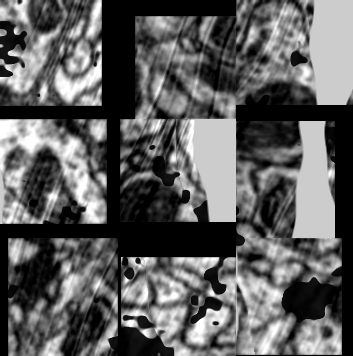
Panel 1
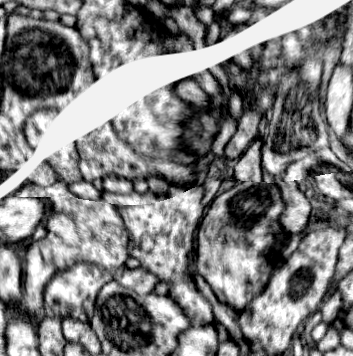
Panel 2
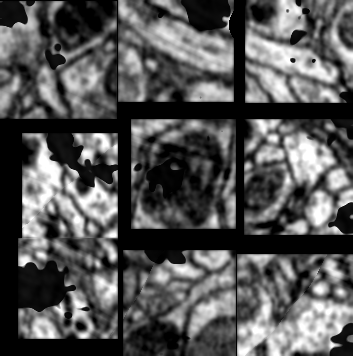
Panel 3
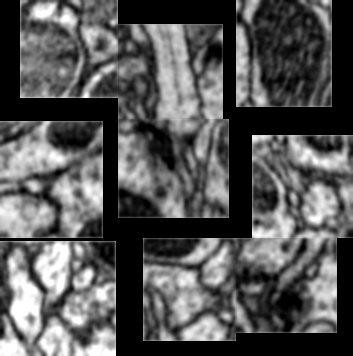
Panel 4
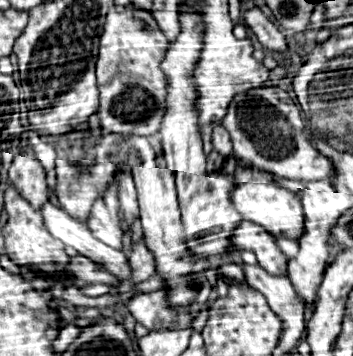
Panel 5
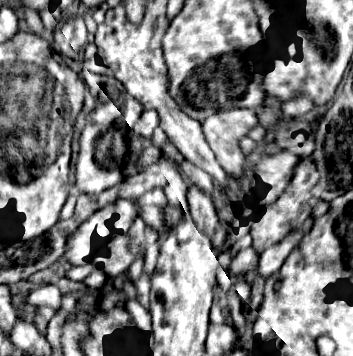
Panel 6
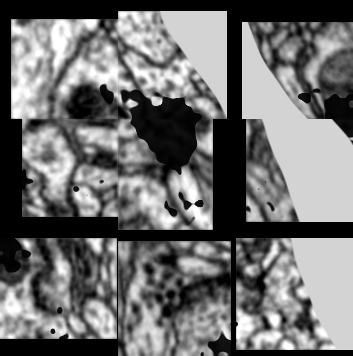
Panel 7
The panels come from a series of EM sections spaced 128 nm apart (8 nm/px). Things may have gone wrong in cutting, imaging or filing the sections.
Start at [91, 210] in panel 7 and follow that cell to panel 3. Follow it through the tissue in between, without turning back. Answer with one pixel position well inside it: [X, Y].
[275, 14]

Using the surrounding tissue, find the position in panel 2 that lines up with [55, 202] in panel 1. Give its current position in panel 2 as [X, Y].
[147, 147]

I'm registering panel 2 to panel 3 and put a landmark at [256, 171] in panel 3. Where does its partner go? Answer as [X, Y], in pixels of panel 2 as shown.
[135, 299]

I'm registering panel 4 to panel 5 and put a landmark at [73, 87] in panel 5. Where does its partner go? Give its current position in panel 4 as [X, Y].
[273, 79]

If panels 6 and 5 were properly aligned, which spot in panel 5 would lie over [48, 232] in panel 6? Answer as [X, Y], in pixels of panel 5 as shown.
[301, 197]

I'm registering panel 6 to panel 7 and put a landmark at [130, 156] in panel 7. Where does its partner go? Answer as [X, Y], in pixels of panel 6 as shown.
[168, 142]

